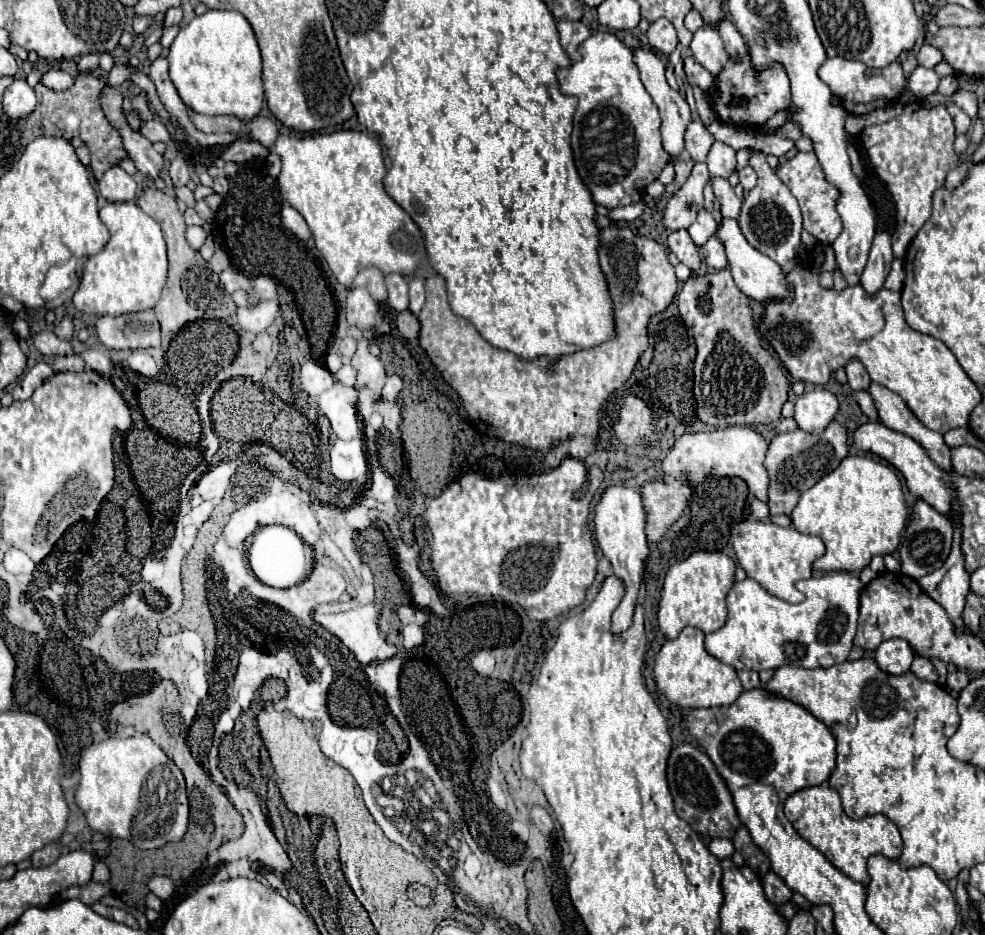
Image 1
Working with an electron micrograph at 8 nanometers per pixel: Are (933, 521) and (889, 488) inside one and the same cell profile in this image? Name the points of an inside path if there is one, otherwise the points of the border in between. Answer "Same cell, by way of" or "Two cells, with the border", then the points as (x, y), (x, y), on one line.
Two cells, with the border (909, 517), (910, 506)

